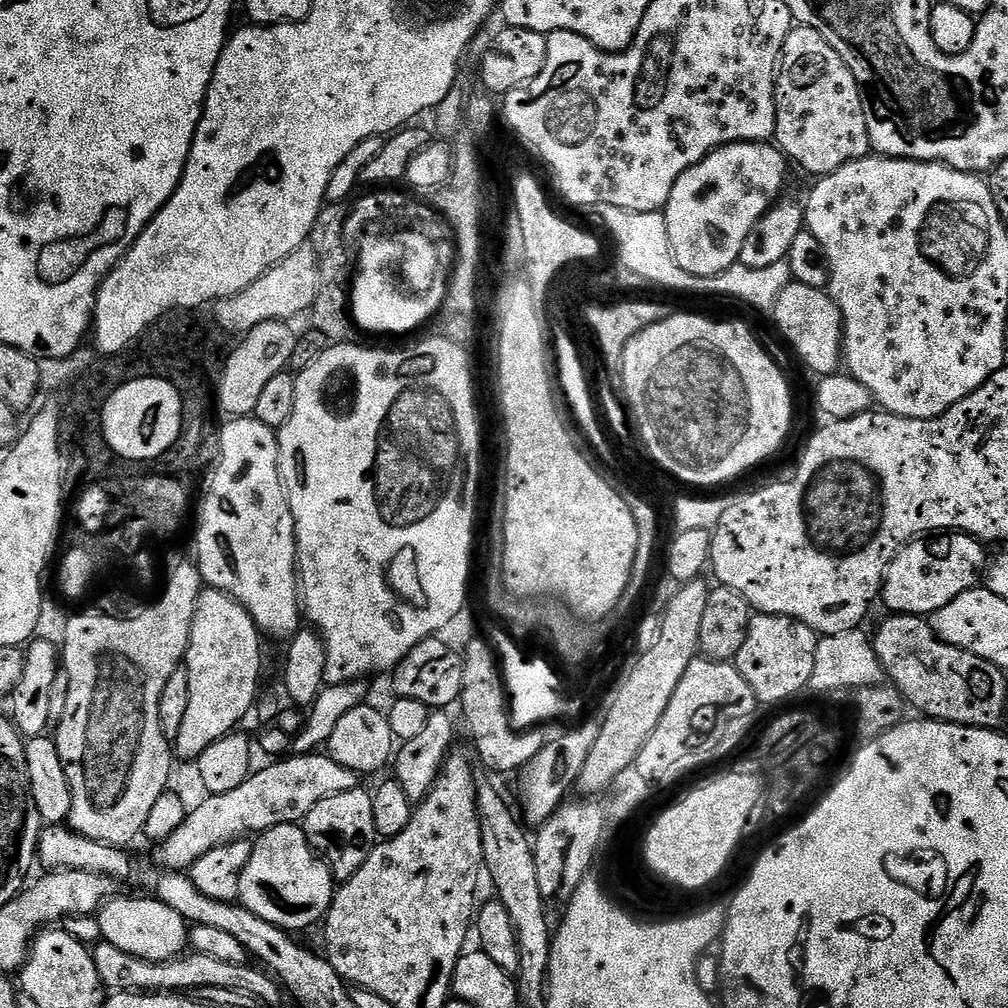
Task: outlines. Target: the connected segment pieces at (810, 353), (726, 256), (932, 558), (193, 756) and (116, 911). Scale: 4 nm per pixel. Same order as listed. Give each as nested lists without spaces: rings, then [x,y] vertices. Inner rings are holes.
[[[795,282],[788,284],[786,290],[782,290],[782,294],[778,294],[778,302],[774,309],[774,315],[776,315],[776,328],[778,331],[784,335],[784,340],[793,348],[794,351],[800,355],[800,360],[809,368],[812,372],[817,372],[817,377],[823,378],[826,376],[831,376],[833,374],[839,373],[842,368],[842,349],[844,346],[844,319],[842,318],[840,311],[838,310],[835,302],[832,300],[832,297],[828,295],[827,291],[822,288],[811,288],[810,286],[802,286]]]
[[[771,143],[763,144],[727,144],[717,152],[710,153],[702,162],[698,162],[670,190],[668,204],[664,207],[664,221],[670,238],[670,250],[682,266],[692,276],[723,276],[728,267],[737,263],[742,254],[742,242],[746,234],[770,211],[773,204],[785,195],[784,179],[788,176],[789,161],[783,152]]]
[[[955,530],[908,541],[897,552],[886,570],[882,589],[882,604],[884,600],[885,606],[889,608],[887,611],[892,614],[931,617],[933,612],[942,610],[942,606],[946,606],[946,602],[954,602],[954,598],[958,598],[958,594],[977,587],[981,583],[990,563],[990,556],[984,553],[984,548],[985,545],[976,537],[969,536],[967,532]]]
[[[205,587],[200,593],[198,602],[196,603],[196,613],[194,614],[194,622],[190,630],[190,642],[188,643],[188,652],[184,656],[183,667],[188,670],[188,677],[190,678],[190,703],[186,705],[186,715],[182,718],[182,727],[178,730],[174,741],[174,756],[177,761],[188,760],[194,762],[197,758],[206,751],[209,746],[214,746],[214,742],[218,742],[223,736],[233,735],[237,731],[236,728],[244,719],[249,719],[250,713],[253,711],[254,705],[257,702],[258,693],[261,691],[260,687],[260,640],[262,641],[262,633],[256,627],[254,618],[250,618],[250,614],[232,597],[222,590],[217,588]]]
[[[117,895],[100,909],[98,919],[100,935],[107,943],[118,946],[118,950],[126,950],[126,954],[134,954],[150,962],[173,960],[190,944],[190,924],[157,898],[139,900],[136,896]]]

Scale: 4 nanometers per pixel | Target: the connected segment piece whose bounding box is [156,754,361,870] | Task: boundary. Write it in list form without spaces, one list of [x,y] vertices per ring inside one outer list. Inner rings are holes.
[[[309,754],[307,756],[289,755],[287,758],[277,759],[275,762],[268,762],[265,768],[257,767],[238,790],[226,790],[226,794],[221,796],[205,795],[204,801],[195,809],[189,811],[188,817],[170,834],[170,838],[159,841],[156,856],[168,870],[188,870],[202,854],[206,854],[210,849],[217,848],[223,844],[231,844],[233,840],[242,840],[266,831],[267,828],[282,826],[283,824],[300,824],[326,798],[334,794],[346,794],[355,792],[361,787],[361,777],[354,770],[334,762],[327,754]]]

